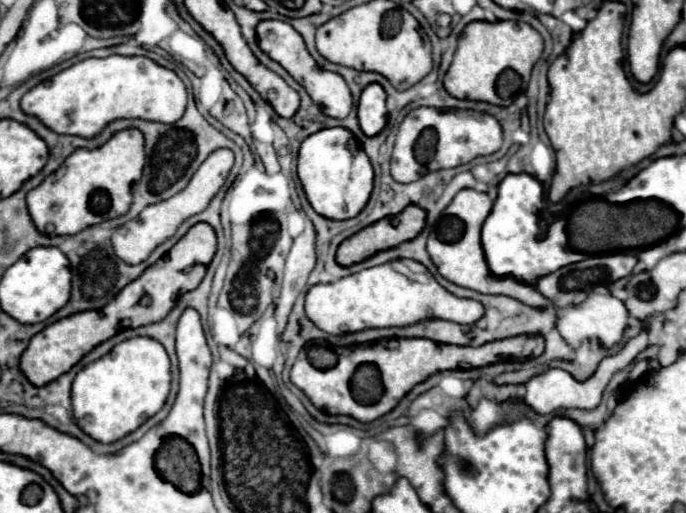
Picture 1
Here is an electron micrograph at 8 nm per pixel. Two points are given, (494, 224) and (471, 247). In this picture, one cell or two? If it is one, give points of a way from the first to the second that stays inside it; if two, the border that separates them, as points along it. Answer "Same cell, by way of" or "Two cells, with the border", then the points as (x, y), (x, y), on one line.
Two cells, with the border (494, 202), (489, 216), (483, 223), (481, 233), (481, 243), (487, 265), (495, 275), (511, 276), (523, 283), (535, 285)

